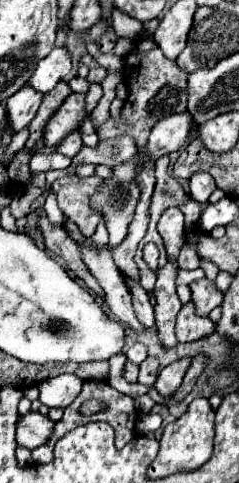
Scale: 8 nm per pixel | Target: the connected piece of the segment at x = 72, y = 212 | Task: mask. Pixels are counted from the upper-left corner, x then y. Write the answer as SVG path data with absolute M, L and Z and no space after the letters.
M67 175L53 183L53 191L57 193L59 209L79 227L84 237L90 238L101 221L99 213L91 211L89 197L97 191L101 185L101 177L75 177Z

